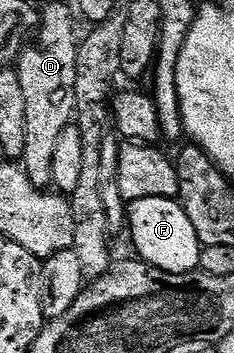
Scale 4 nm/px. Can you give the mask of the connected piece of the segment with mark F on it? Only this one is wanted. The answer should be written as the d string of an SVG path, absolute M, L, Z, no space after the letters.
M142 198L133 201L128 208L128 231L132 234L132 240L137 250L139 259L153 265L155 268L166 270L167 273L184 274L195 272L199 269L202 245L200 239L191 225L190 218L181 207L177 199L166 198Z

